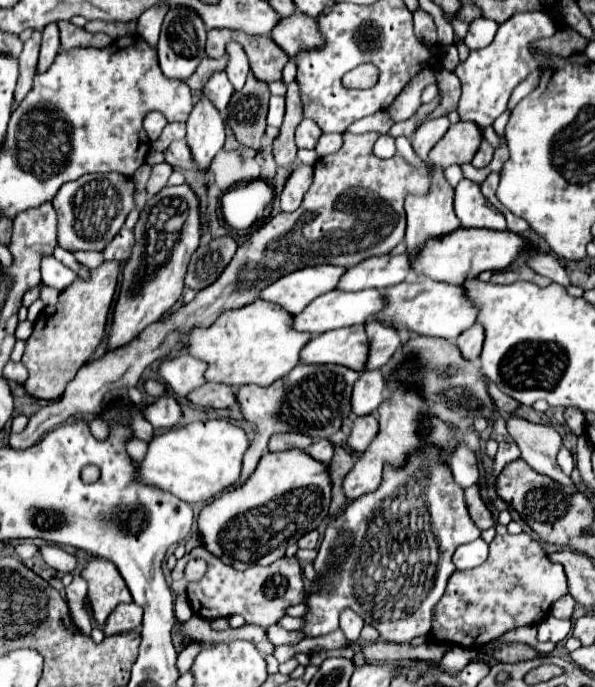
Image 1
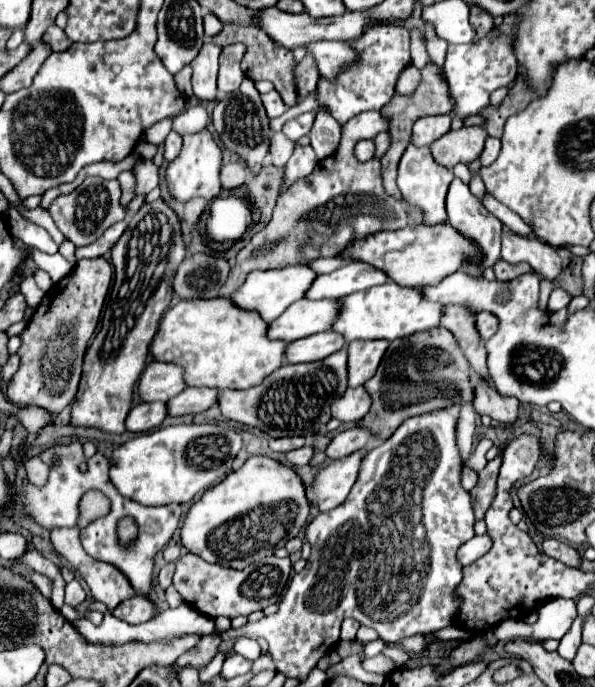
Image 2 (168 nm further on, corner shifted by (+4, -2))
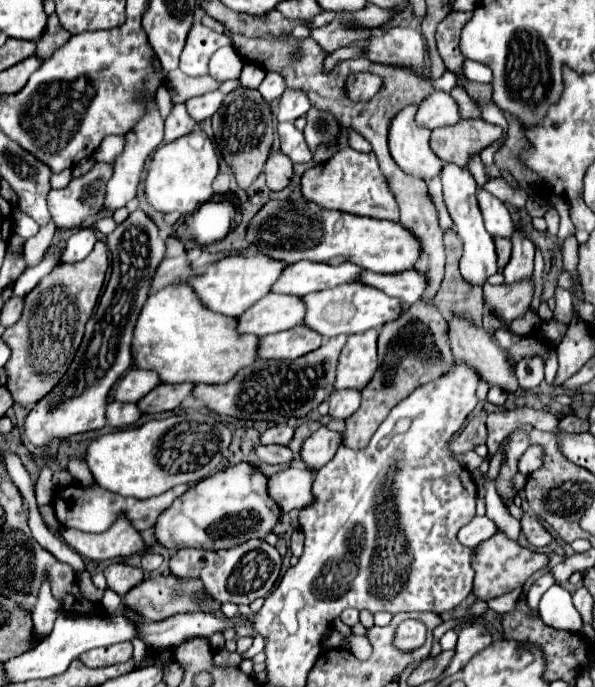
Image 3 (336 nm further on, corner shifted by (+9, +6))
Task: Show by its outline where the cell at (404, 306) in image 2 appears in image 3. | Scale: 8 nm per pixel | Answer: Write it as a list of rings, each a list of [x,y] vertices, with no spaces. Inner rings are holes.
[[[354,282],[354,284],[340,284],[336,288],[330,290],[322,290],[322,292],[312,292],[304,296],[306,302],[306,320],[304,324],[312,330],[316,330],[318,334],[332,338],[338,334],[360,334],[366,332],[370,328],[380,330],[386,322],[398,320],[404,312],[402,308],[402,300],[400,298],[392,298],[388,294],[384,294],[378,288]]]

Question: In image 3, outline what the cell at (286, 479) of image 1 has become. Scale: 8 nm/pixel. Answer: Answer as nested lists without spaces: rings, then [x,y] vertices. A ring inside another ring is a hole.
[[[240,462],[200,480],[174,500],[174,504],[158,518],[156,538],[170,550],[234,548],[252,538],[264,538],[268,532],[274,532],[280,518],[282,510],[268,494],[268,478],[260,470],[252,470],[248,462]]]

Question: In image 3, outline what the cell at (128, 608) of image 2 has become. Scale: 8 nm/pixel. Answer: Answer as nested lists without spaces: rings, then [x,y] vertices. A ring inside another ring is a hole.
[[[150,576],[134,586],[124,598],[122,604],[138,612],[148,622],[164,620],[166,616],[204,610],[192,602],[192,594],[204,594],[194,580],[174,580],[172,576]]]

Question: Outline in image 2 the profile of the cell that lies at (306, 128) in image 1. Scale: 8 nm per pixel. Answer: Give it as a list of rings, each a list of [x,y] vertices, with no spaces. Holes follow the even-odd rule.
[[[305,112],[305,114],[301,114],[301,116],[293,118],[293,120],[287,120],[285,126],[283,126],[283,132],[285,132],[285,136],[289,140],[297,142],[299,138],[309,134],[309,130],[313,126],[313,120],[315,120],[315,114],[313,112]]]

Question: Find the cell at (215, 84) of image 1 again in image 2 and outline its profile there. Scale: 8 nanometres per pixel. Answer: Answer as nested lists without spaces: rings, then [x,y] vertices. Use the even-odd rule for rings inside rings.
[[[205,42],[199,50],[199,56],[195,56],[195,60],[191,62],[193,94],[203,102],[211,102],[217,98],[217,60],[221,50],[223,48],[213,42]]]

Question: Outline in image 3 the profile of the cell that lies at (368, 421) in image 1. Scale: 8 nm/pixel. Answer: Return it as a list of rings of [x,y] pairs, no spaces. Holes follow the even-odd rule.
[[[326,426],[318,428],[302,446],[302,460],[308,468],[318,470],[322,464],[330,462],[336,450],[342,446],[342,432],[332,432]]]

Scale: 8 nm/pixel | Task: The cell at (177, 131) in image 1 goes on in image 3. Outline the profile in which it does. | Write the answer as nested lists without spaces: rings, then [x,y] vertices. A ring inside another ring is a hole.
[[[208,92],[208,94],[202,94],[202,96],[196,96],[196,98],[190,98],[186,102],[186,110],[188,114],[196,120],[196,122],[202,122],[204,118],[210,118],[222,104],[224,100],[224,94],[222,92]]]

